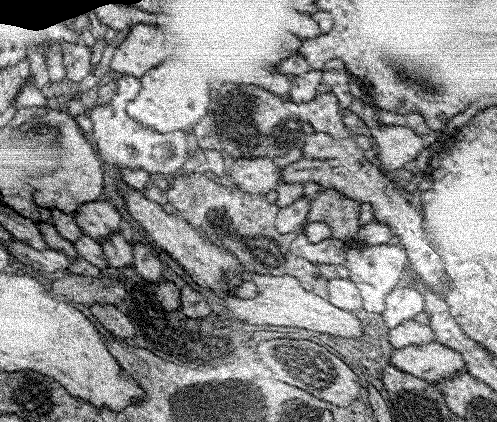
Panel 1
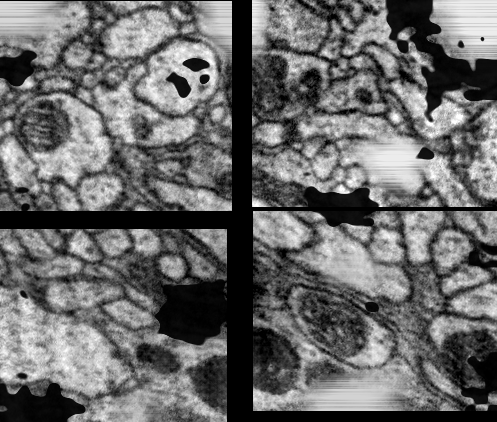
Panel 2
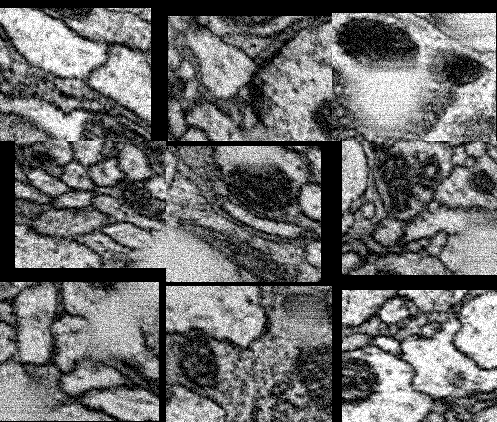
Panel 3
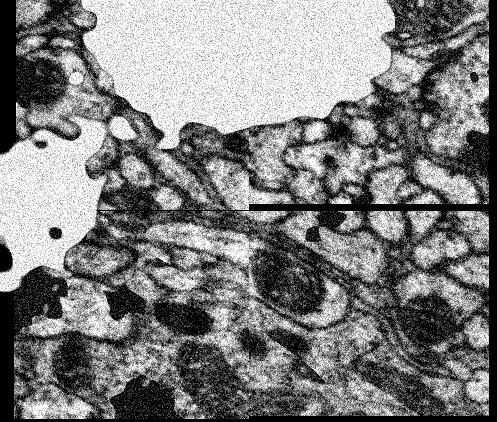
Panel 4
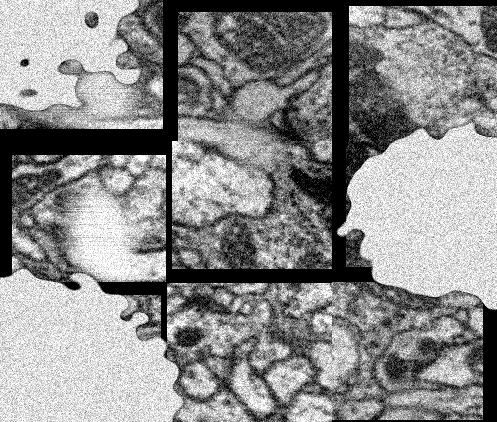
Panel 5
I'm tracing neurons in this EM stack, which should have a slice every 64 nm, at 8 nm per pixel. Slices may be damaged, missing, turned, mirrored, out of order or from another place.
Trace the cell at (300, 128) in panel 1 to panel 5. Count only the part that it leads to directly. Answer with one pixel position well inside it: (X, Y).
(394, 371)

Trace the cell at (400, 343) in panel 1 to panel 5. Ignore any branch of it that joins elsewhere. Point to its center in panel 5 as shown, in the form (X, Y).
(312, 413)

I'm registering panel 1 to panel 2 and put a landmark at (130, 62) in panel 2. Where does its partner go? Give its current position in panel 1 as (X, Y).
(125, 77)

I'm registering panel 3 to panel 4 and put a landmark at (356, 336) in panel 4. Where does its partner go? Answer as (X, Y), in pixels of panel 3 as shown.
(181, 197)

